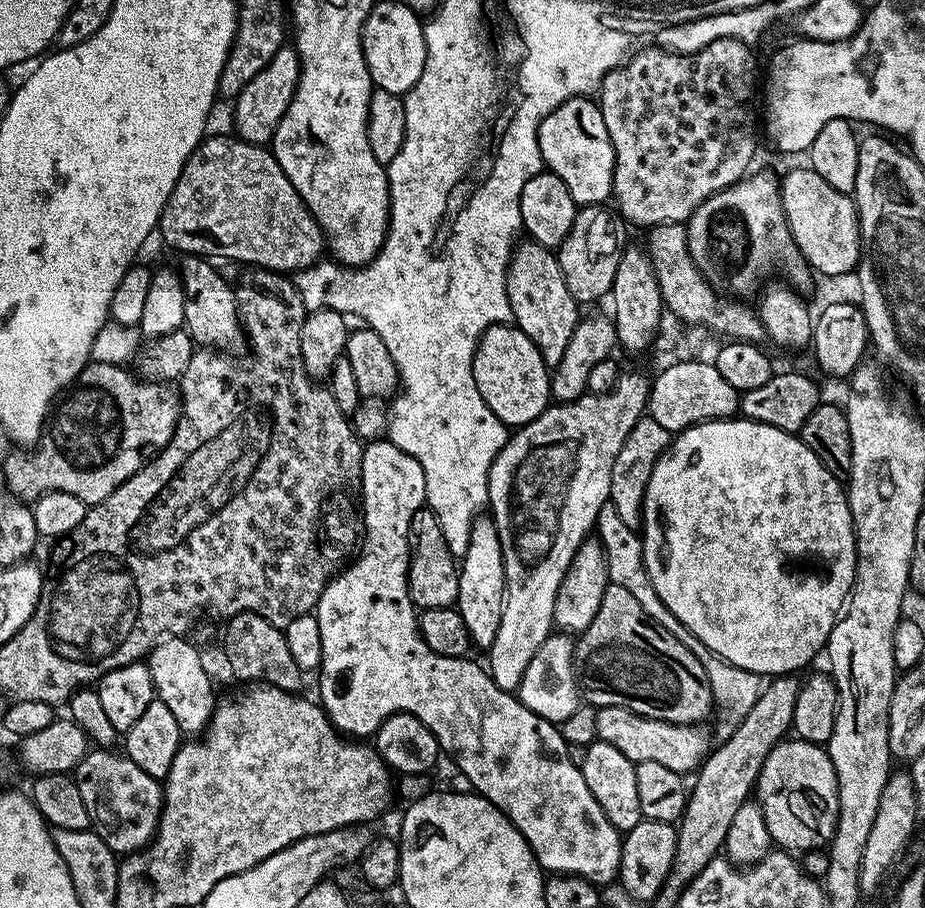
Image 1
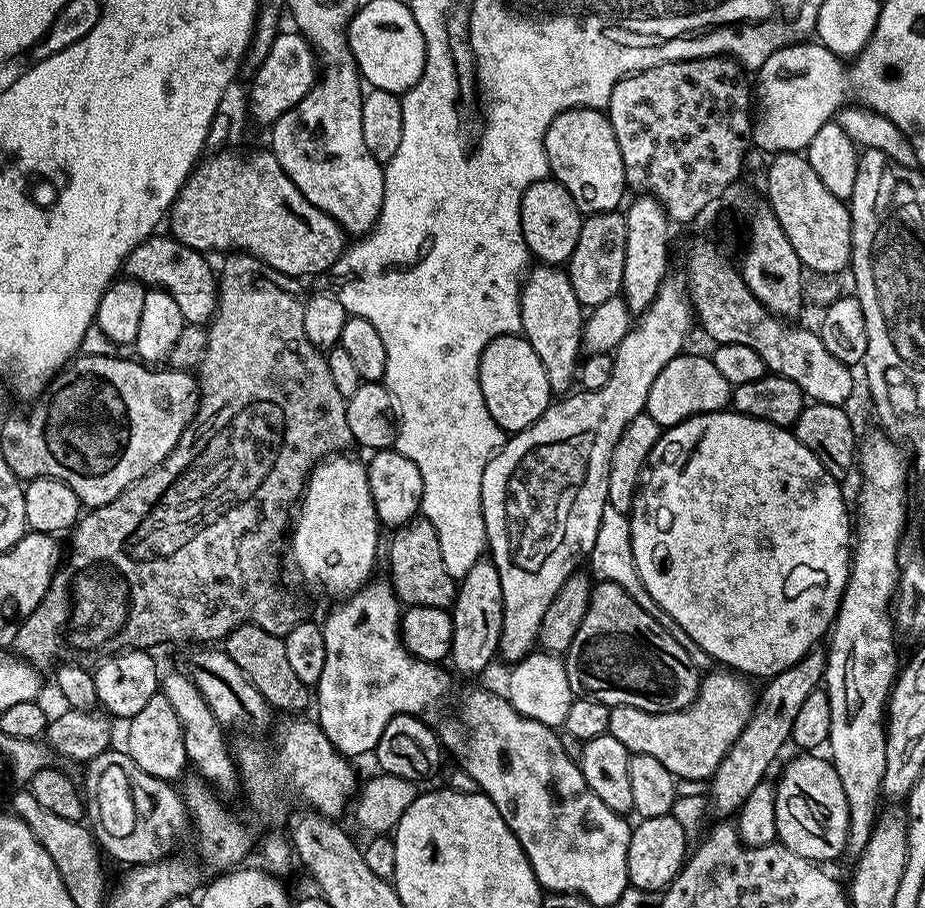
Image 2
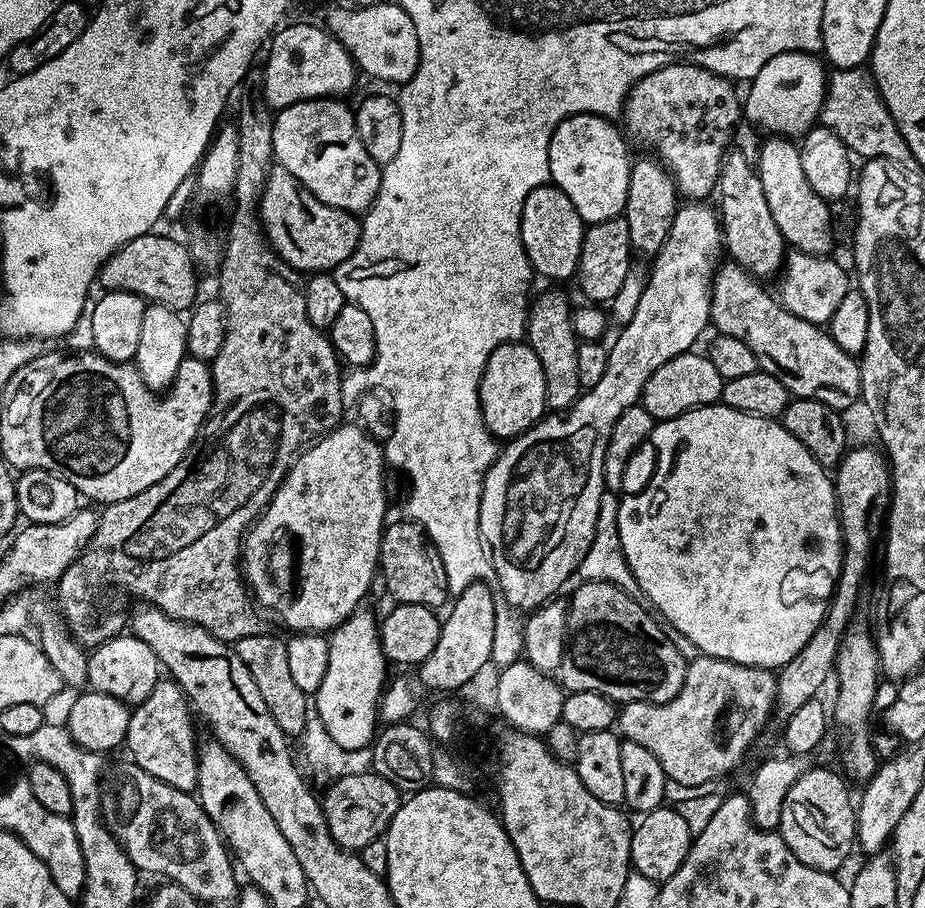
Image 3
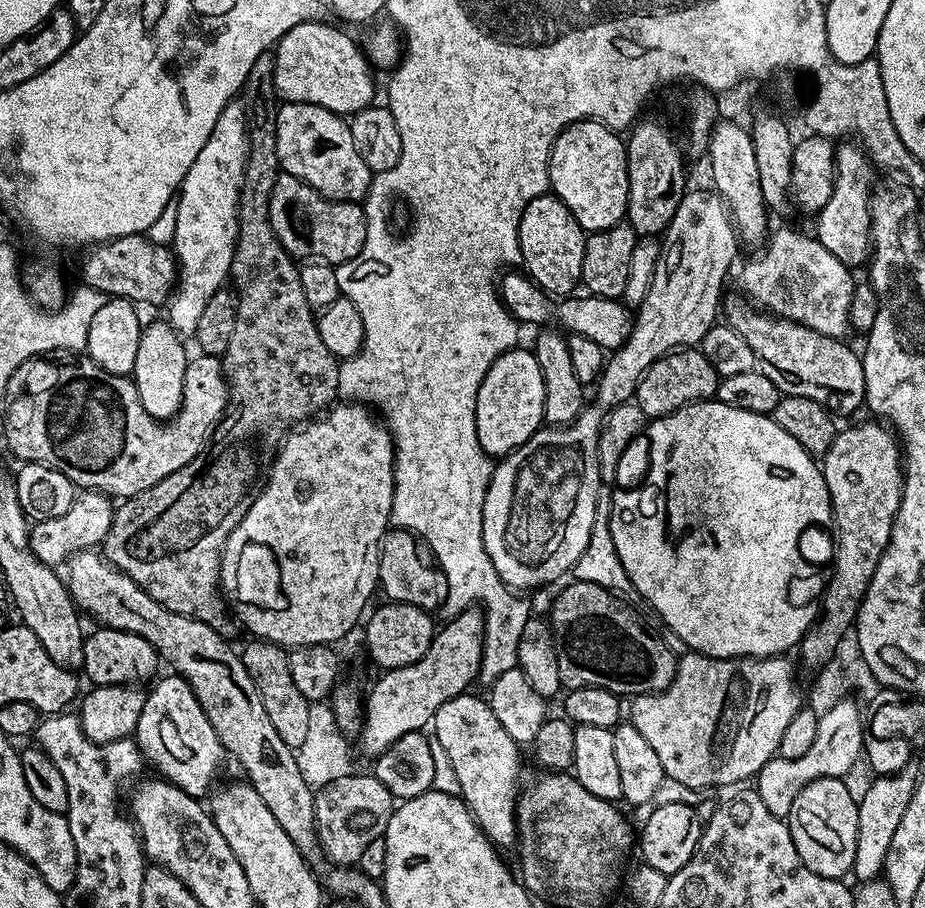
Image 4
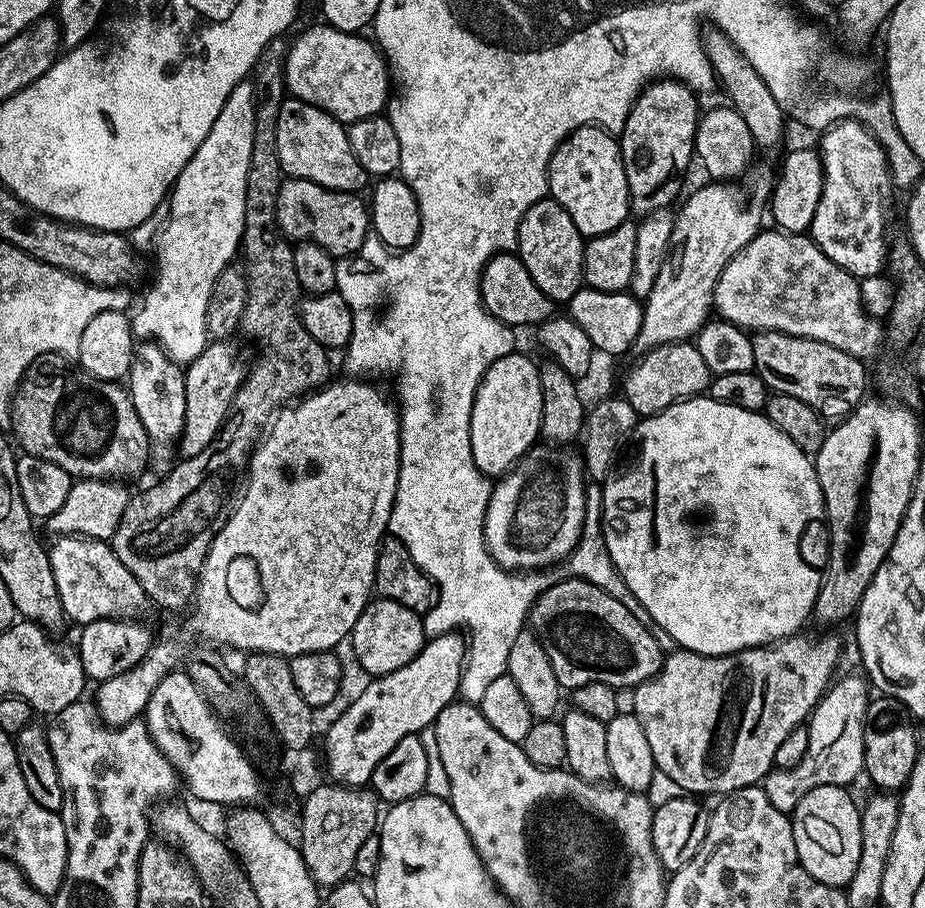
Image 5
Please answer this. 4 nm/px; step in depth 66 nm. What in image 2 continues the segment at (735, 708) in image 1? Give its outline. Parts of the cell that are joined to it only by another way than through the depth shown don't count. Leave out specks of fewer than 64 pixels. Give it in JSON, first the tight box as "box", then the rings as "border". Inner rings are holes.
{"box":[591,503,710,670],"border":[[[609,503],[602,510],[598,538],[592,547],[591,564],[591,575],[597,581],[622,586],[622,590],[626,590],[626,594],[630,594],[630,598],[634,598],[634,602],[638,602],[638,606],[642,606],[642,610],[646,610],[646,614],[650,614],[654,618],[654,622],[658,622],[658,626],[662,626],[662,630],[666,630],[666,634],[670,634],[670,638],[674,638],[674,642],[678,642],[678,646],[682,646],[682,650],[686,650],[686,654],[690,654],[697,669],[704,670],[709,667],[707,664],[710,664],[710,658],[702,650],[702,646],[698,646],[698,642],[694,642],[694,638],[690,638],[690,634],[686,634],[686,630],[682,630],[682,626],[678,626],[678,622],[674,622],[674,618],[670,618],[670,614],[666,614],[666,610],[662,610],[662,606],[658,606],[658,602],[654,602],[654,598],[650,598],[650,590],[646,590],[646,586],[638,574],[638,566],[634,562],[628,516],[614,510],[614,506]]]}

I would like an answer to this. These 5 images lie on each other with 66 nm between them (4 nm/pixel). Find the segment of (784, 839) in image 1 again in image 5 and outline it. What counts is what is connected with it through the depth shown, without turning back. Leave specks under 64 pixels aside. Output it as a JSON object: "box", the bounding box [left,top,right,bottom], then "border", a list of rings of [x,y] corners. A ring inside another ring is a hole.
{"box":[790,784,862,886],"border":[[[827,784],[810,790],[798,802],[796,809],[790,813],[794,846],[798,850],[800,864],[818,882],[846,886],[854,878],[859,855],[862,851],[862,830],[860,829],[861,809],[852,801],[847,787],[838,784]]]}

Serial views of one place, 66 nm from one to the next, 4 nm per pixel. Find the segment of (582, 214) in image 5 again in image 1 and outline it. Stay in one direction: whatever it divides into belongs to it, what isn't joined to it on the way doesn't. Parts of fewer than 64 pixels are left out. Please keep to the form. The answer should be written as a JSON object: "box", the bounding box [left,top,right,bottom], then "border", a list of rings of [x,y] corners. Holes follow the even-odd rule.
{"box":[538,96,614,205],"border":[[[579,96],[546,114],[538,130],[538,146],[543,167],[566,182],[576,205],[604,204],[612,196],[614,146],[595,99]]]}

